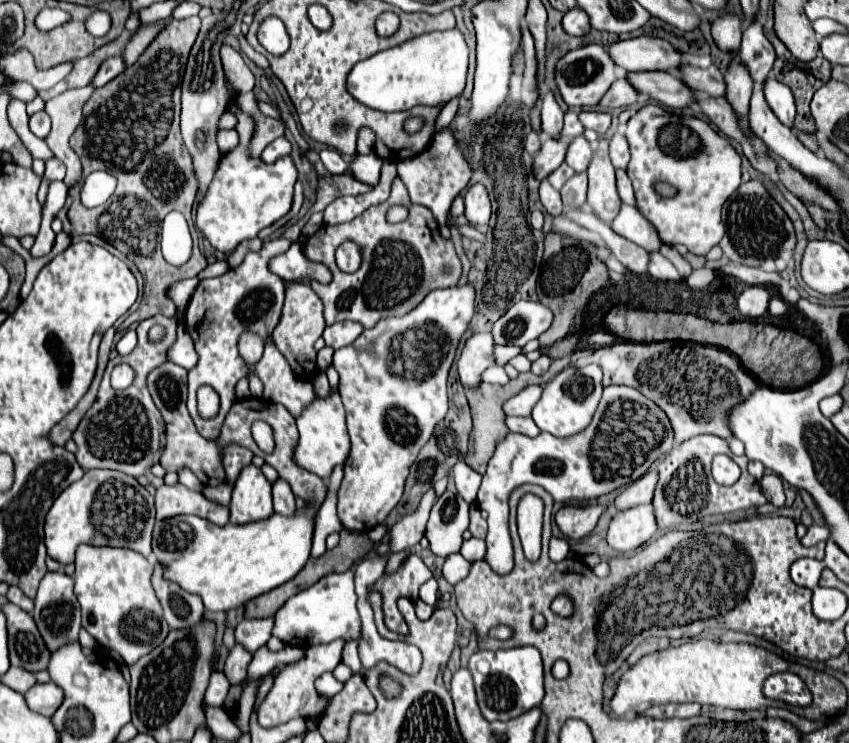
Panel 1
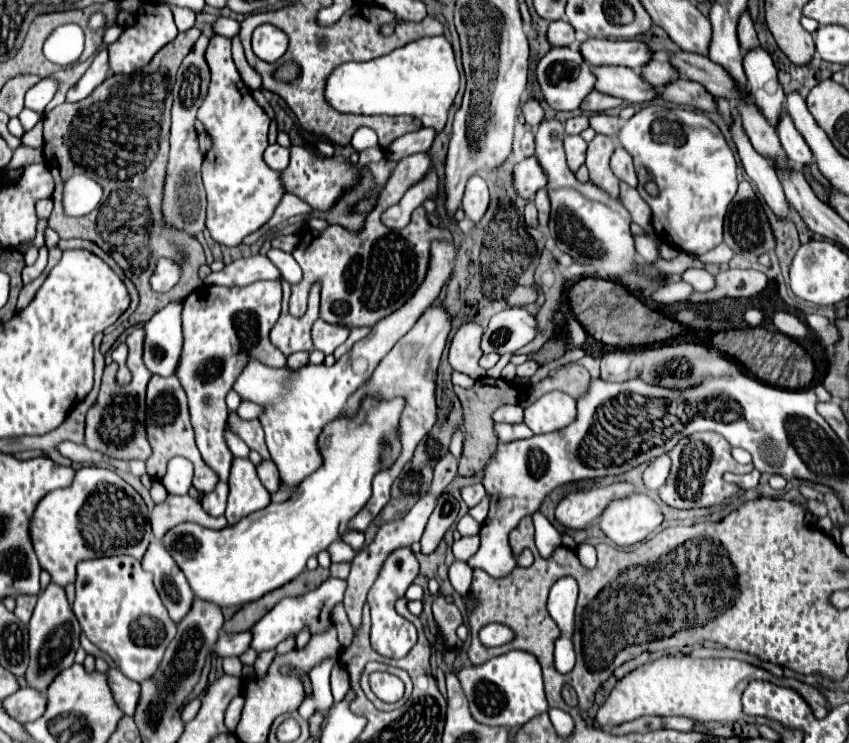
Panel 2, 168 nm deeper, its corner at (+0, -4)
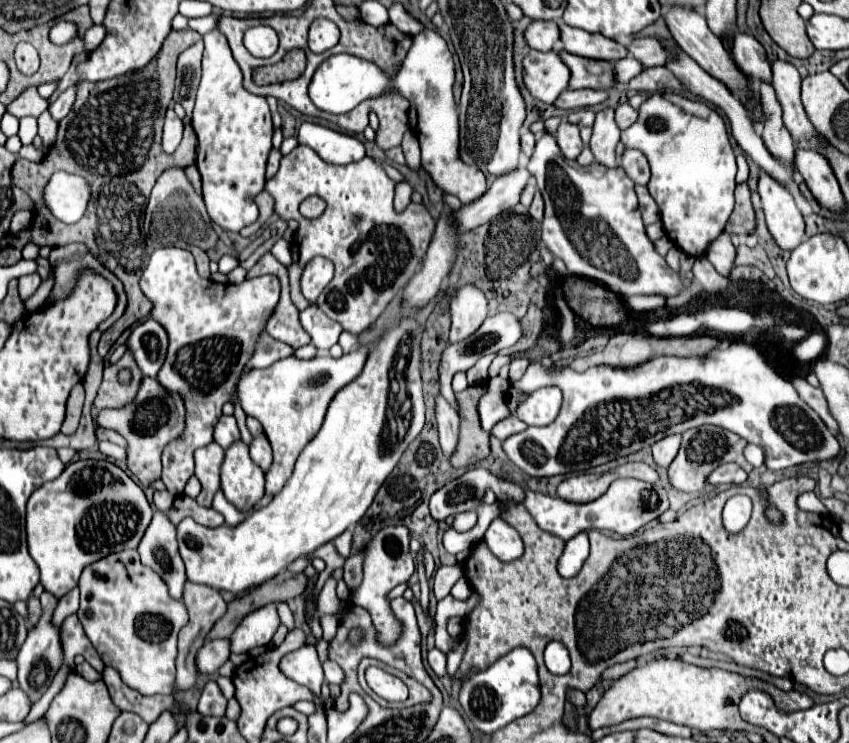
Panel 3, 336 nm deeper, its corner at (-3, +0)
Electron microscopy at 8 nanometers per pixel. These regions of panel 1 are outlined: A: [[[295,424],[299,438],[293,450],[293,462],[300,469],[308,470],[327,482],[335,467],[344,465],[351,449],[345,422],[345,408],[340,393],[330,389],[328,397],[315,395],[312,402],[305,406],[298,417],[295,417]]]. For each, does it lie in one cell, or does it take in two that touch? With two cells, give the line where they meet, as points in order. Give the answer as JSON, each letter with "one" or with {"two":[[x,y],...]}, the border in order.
{"A":"one"}

